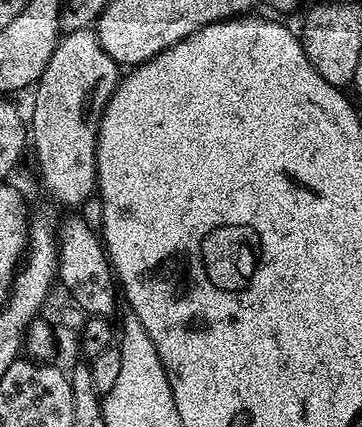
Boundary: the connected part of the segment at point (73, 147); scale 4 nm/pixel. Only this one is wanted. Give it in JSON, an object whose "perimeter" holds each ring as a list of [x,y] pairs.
{"perimeter":[[[88,28],[86,30],[78,30],[72,34],[63,34],[62,37],[60,37],[58,44],[55,46],[53,56],[45,68],[45,72],[40,76],[37,85],[34,87],[35,103],[31,106],[31,114],[29,110],[29,138],[33,143],[33,150],[35,146],[35,162],[39,165],[39,178],[43,181],[43,190],[59,206],[82,207],[83,203],[96,193],[97,183],[95,177],[97,176],[97,140],[99,139],[99,125],[103,119],[105,108],[109,104],[109,100],[113,96],[115,89],[119,86],[120,81],[121,67],[107,55],[105,48],[101,48],[99,37],[95,34],[94,29]]]}

